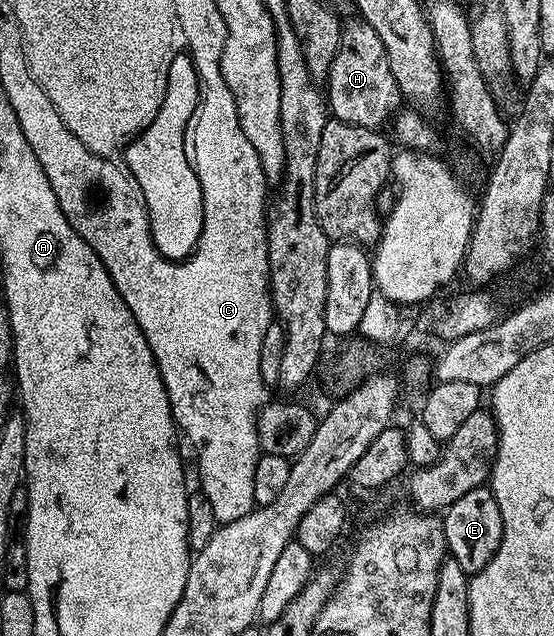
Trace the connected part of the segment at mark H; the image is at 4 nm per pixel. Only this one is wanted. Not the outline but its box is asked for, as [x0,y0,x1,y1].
[325,19,401,130]

